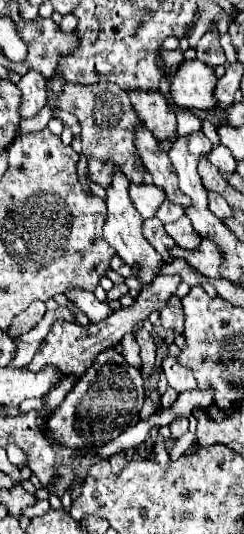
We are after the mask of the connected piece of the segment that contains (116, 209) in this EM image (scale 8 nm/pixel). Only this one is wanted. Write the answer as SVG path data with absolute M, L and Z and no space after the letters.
M116 166L114 174L112 174L112 184L106 188L108 216L104 222L104 240L118 252L118 256L126 264L140 264L138 278L142 280L142 284L150 284L154 274L160 270L160 266L164 262L162 262L160 254L156 254L156 250L150 246L150 242L142 236L142 218L140 218L138 210L132 206L132 200L128 196L128 186L130 186L130 180L122 174L120 166Z

